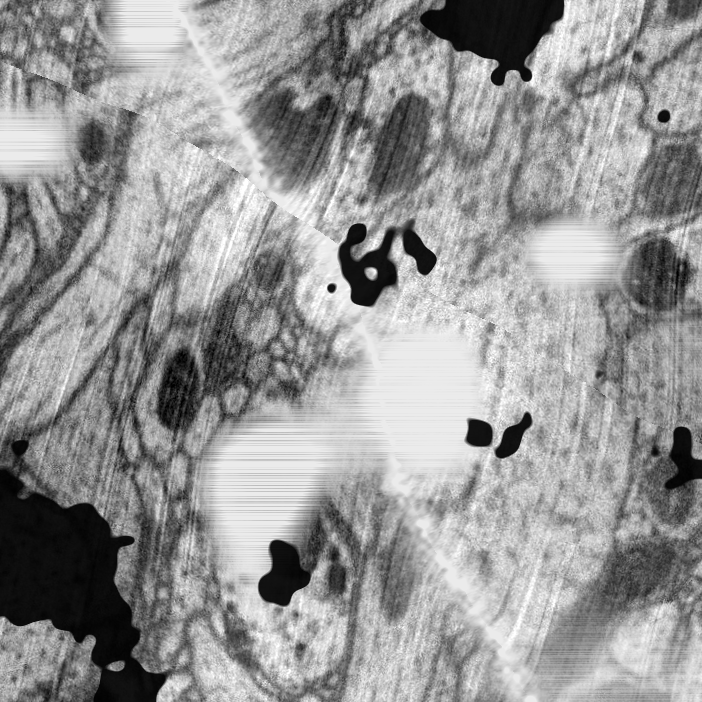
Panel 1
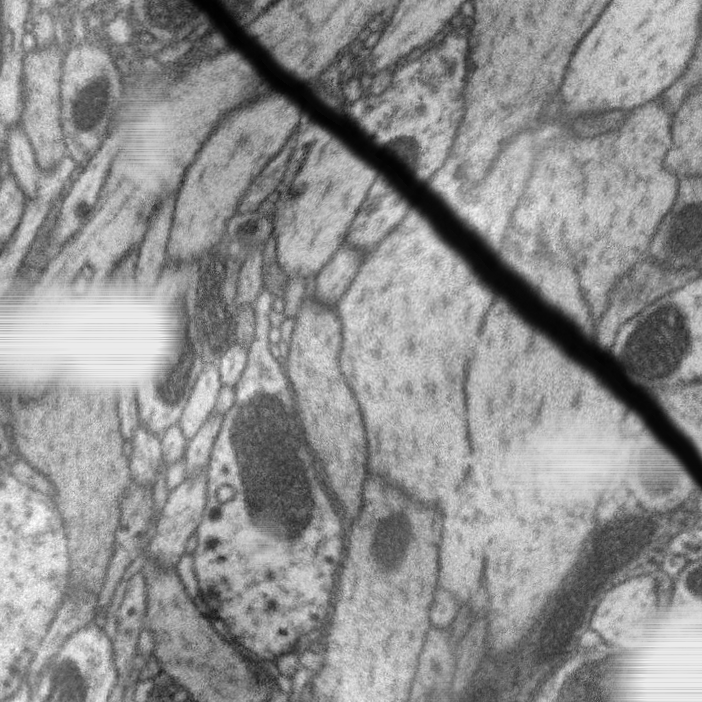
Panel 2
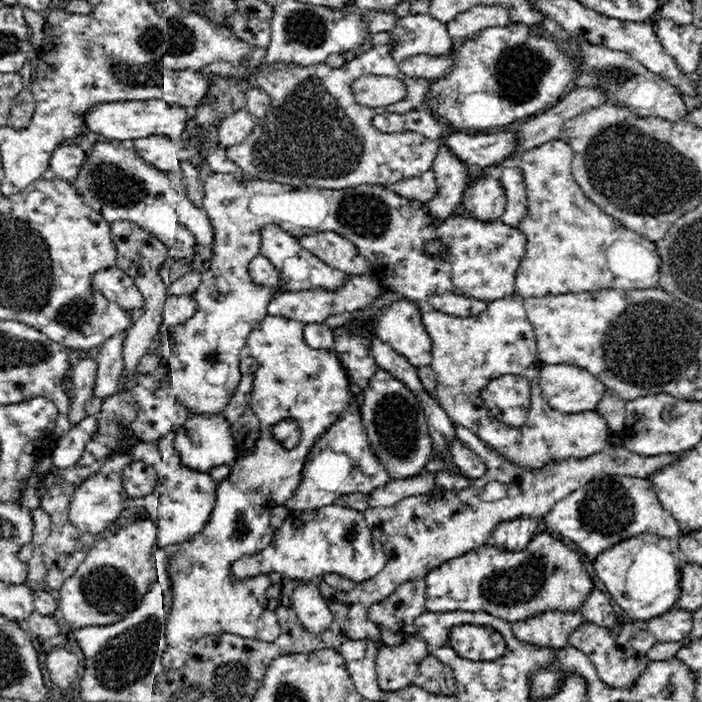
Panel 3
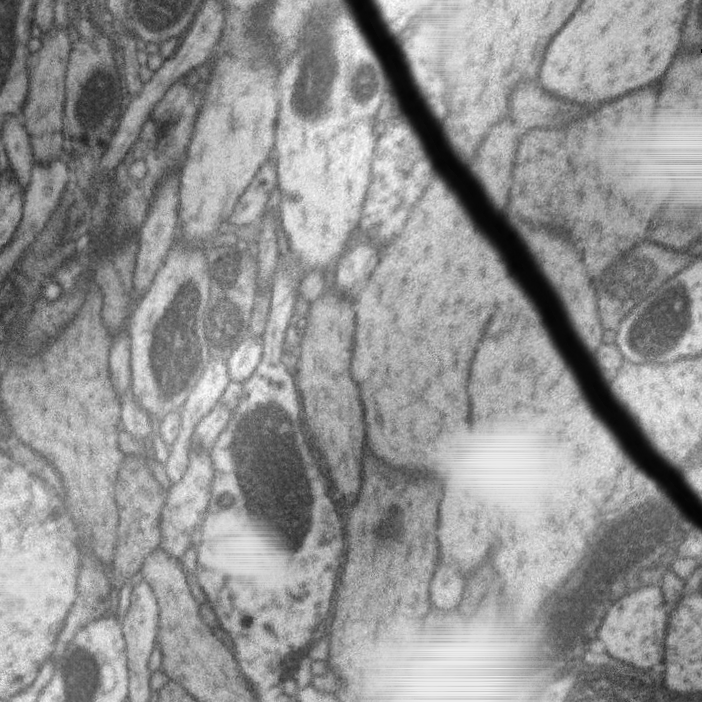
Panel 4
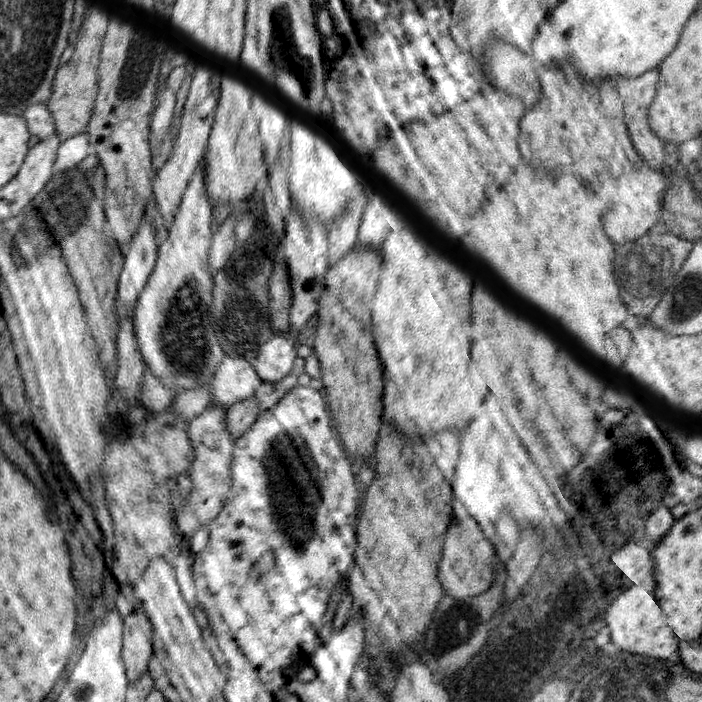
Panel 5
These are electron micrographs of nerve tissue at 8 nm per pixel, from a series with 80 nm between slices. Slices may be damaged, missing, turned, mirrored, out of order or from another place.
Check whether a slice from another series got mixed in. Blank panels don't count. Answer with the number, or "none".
3

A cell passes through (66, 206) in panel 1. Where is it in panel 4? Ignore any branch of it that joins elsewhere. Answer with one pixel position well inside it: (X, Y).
(42, 115)

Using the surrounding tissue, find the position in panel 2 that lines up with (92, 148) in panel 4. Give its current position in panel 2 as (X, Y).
(94, 138)

